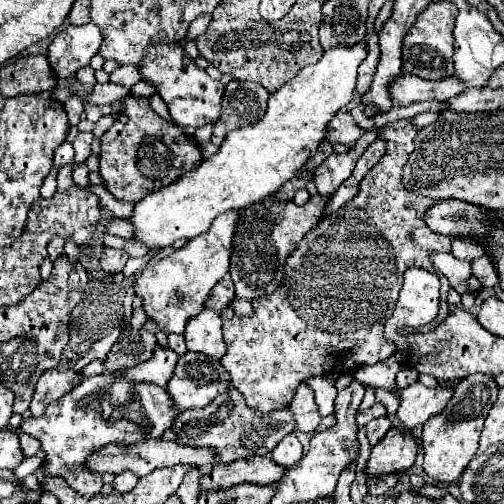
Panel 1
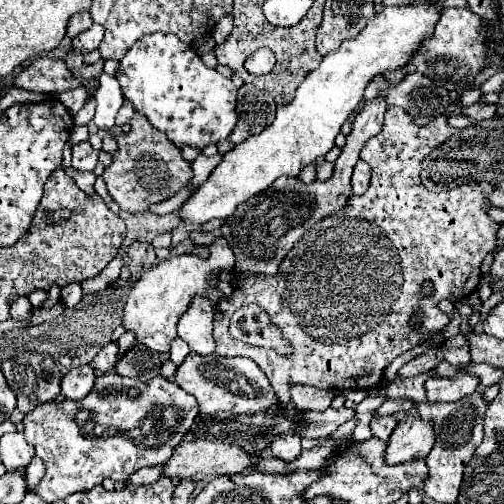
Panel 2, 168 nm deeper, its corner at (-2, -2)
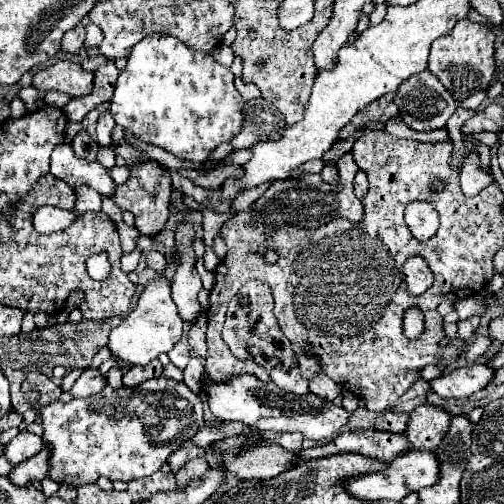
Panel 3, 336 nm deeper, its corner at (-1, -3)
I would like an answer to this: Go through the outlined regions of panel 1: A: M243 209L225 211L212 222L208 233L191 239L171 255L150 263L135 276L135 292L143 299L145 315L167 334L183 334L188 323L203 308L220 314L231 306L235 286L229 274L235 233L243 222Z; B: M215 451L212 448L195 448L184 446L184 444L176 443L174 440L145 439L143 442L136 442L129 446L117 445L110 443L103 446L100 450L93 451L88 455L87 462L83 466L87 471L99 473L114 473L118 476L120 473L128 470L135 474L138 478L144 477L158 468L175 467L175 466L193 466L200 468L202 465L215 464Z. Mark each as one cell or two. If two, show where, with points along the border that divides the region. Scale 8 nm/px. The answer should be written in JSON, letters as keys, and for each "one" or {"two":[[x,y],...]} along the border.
{"A":{"two":[[228,273],[211,289],[203,300],[203,307]]},"B":"one"}

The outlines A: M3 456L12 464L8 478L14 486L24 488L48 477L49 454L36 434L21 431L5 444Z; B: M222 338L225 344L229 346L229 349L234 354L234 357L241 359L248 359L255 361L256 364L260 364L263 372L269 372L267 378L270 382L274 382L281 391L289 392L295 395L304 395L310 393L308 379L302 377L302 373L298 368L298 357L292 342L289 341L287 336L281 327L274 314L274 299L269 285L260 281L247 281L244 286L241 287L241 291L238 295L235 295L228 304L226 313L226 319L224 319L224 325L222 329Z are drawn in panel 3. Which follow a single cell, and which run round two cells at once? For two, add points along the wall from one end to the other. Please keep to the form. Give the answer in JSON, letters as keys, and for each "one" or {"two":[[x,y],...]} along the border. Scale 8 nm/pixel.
{"A":{"two":[[43,449],[41,448],[27,459],[12,466]]},"B":"one"}

